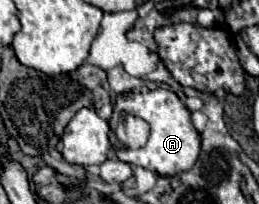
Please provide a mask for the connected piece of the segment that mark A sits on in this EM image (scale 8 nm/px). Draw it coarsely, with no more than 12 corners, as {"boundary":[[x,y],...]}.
{"boundary":[[172,90],[120,94],[116,110],[150,124],[138,150],[116,150],[160,176],[192,168],[200,134]]}

